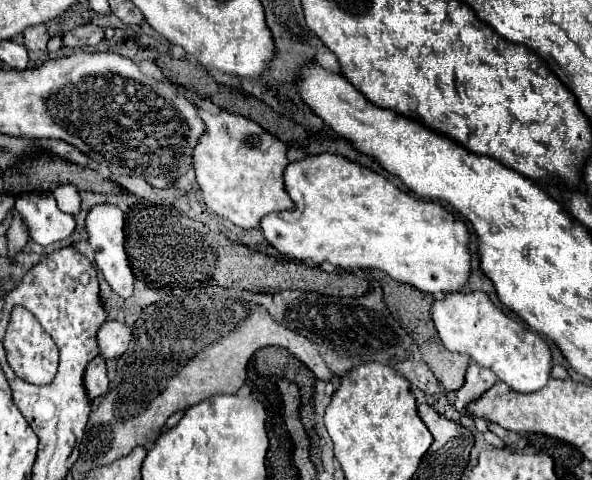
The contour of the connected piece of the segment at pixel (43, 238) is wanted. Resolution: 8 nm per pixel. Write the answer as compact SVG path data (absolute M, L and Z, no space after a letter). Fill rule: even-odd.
M30 192L16 198L16 210L28 224L30 236L36 244L48 246L72 234L74 216L64 214L50 192Z

